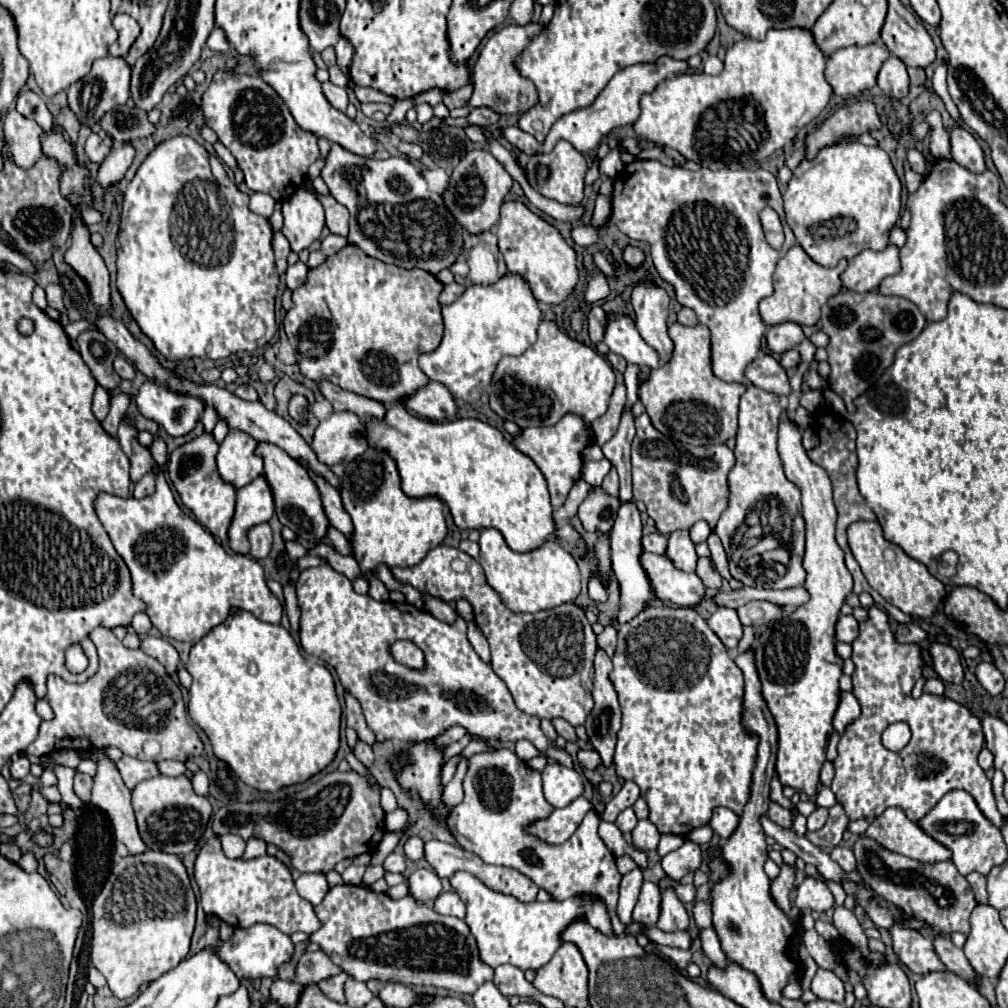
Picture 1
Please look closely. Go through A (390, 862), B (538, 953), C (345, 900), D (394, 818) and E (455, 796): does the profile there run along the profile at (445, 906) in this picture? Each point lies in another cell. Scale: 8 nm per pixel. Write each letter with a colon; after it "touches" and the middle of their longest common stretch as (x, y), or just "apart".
A: apart
B: touches (462, 901)
C: touches (445, 914)
D: apart
E: apart

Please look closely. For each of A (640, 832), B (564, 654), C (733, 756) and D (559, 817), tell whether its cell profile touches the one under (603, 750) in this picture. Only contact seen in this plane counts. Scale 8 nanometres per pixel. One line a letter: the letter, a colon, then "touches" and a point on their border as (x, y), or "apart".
A: apart
B: touches (591, 687)
C: touches (619, 706)
D: apart

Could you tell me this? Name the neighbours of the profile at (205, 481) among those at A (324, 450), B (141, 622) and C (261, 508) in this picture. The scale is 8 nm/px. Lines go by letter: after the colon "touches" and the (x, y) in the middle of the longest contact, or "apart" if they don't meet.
A: apart
B: apart
C: touches (231, 518)

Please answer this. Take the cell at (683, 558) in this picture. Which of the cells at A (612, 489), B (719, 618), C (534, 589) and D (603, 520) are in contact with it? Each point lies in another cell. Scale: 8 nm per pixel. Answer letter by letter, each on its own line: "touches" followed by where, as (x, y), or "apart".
A: apart
B: apart
C: apart
D: apart

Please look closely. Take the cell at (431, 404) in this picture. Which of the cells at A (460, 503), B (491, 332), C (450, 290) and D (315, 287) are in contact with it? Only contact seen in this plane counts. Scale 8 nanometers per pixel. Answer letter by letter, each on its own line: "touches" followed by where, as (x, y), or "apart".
A: touches (436, 421)
B: touches (447, 388)
C: apart
D: touches (416, 391)

